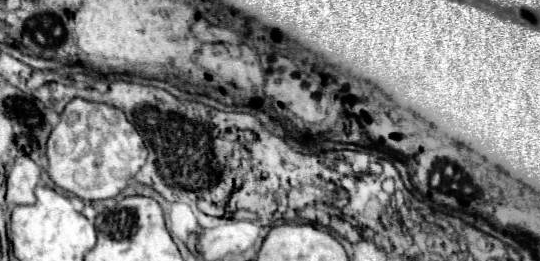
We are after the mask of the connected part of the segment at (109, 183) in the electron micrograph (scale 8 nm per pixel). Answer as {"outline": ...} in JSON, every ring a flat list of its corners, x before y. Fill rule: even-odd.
{"outline":[[73,98,47,140,47,158,47,172,59,188,93,202,117,196,145,164,147,148,121,110]]}

